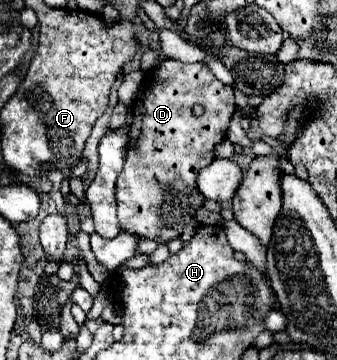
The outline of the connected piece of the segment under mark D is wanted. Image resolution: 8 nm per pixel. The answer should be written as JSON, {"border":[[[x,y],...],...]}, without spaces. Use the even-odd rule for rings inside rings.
{"border":[[[164,60],[160,66],[156,66],[156,70],[146,74],[138,90],[138,96],[132,104],[132,110],[134,110],[134,122],[130,126],[126,162],[124,170],[116,180],[120,228],[140,238],[152,238],[162,244],[168,244],[170,240],[178,238],[184,232],[186,224],[194,218],[194,210],[202,206],[204,196],[196,188],[196,174],[200,168],[212,162],[214,146],[226,138],[230,118],[236,110],[234,92],[200,62],[184,64],[176,60]],[[194,104],[204,106],[204,114],[200,118],[192,116]]]}

